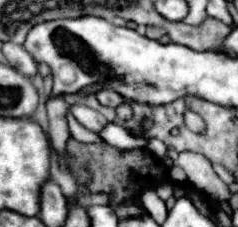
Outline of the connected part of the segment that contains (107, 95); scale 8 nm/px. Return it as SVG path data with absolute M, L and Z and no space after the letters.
M99 90L99 92L97 92L97 98L99 98L99 102L101 102L103 106L113 106L113 108L125 102L123 96L119 96L119 94L113 92L113 90Z

